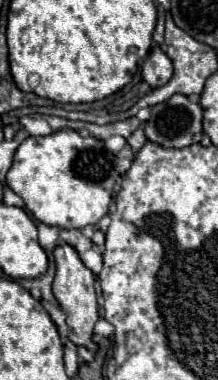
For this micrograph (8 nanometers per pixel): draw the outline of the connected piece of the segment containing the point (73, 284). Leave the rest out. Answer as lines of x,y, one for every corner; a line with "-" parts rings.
59,244
53,252
57,262
57,274
53,282
53,294
61,306
61,310
67,314
67,326
69,326
69,340
77,346
85,346
87,350
95,352
97,344
91,340
93,326
99,320
97,310
97,292
95,292
95,276
93,272
81,262
77,250
69,244

